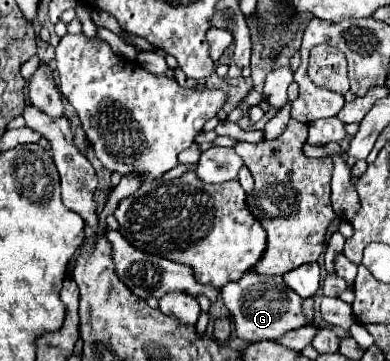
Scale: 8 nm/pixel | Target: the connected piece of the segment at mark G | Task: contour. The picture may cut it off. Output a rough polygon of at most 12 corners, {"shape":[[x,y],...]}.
{"shape":[[249,270],[221,298],[237,338],[277,340],[307,324],[279,276]]}

